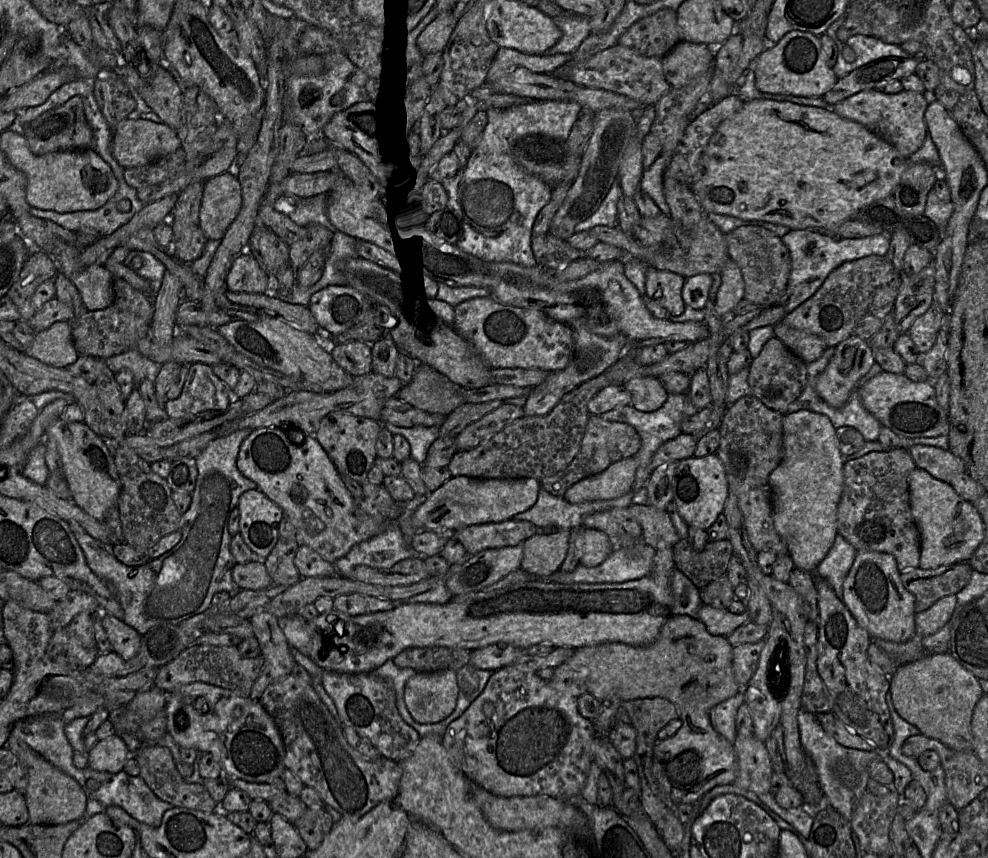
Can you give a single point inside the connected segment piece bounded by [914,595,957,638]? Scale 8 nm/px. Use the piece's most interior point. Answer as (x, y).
(929, 622)

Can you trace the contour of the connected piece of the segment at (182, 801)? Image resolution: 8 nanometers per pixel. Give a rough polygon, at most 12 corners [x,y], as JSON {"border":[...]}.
{"border":[[167,747],[132,756],[159,799],[204,813],[219,804],[203,783],[187,783]]}

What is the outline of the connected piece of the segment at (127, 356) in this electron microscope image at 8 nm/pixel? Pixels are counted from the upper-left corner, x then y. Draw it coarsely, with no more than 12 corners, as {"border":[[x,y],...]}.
{"border":[[135,349],[105,362],[114,374],[129,369],[135,388],[146,379],[155,382],[161,364]]}

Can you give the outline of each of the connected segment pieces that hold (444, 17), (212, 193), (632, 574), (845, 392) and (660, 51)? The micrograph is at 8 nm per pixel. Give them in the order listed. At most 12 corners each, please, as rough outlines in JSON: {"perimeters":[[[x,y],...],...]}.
{"perimeters":[[[440,13],[416,40],[419,61],[442,52],[458,19]],[[230,171],[204,181],[199,228],[222,240],[242,204]],[[607,511],[584,517],[614,550],[599,565],[550,575],[559,583],[620,583],[649,575],[656,549]],[[868,340],[837,346],[816,382],[842,407],[875,363]],[[677,11],[632,24],[618,44],[662,58],[680,41]]]}

